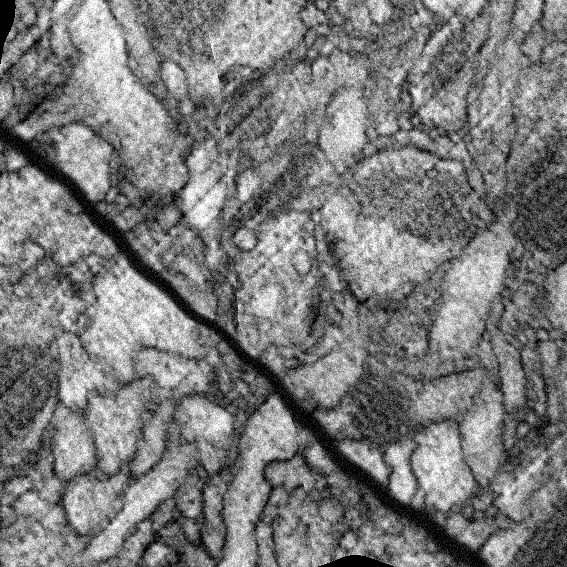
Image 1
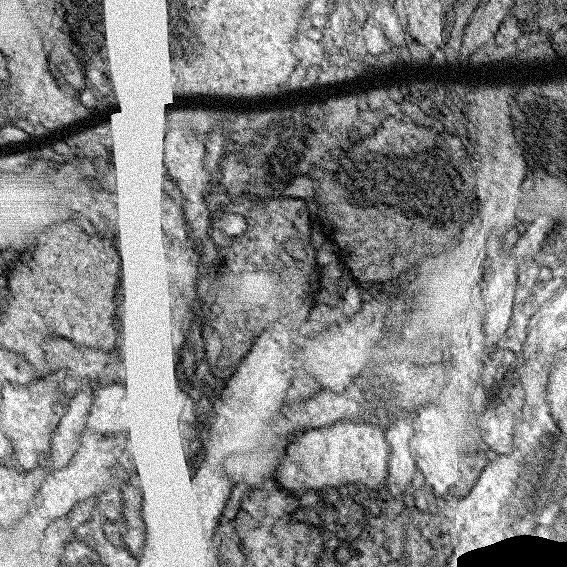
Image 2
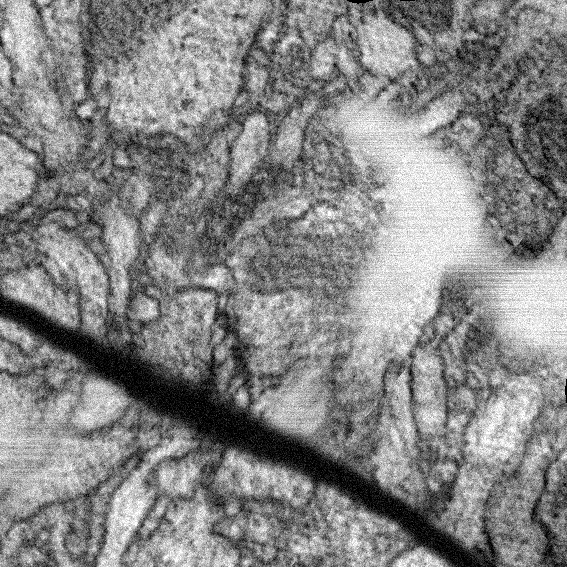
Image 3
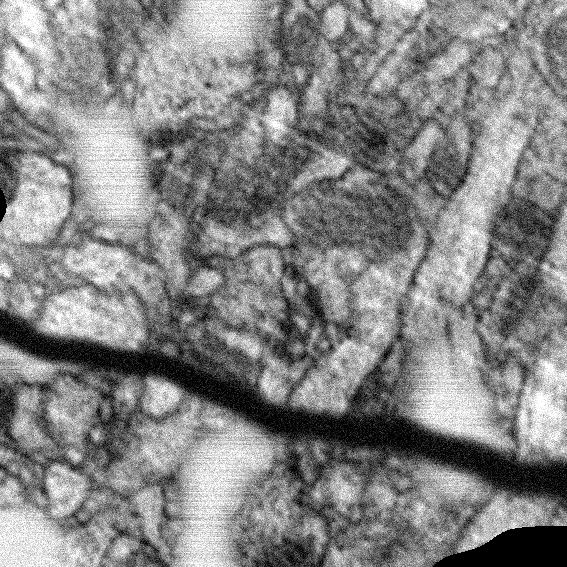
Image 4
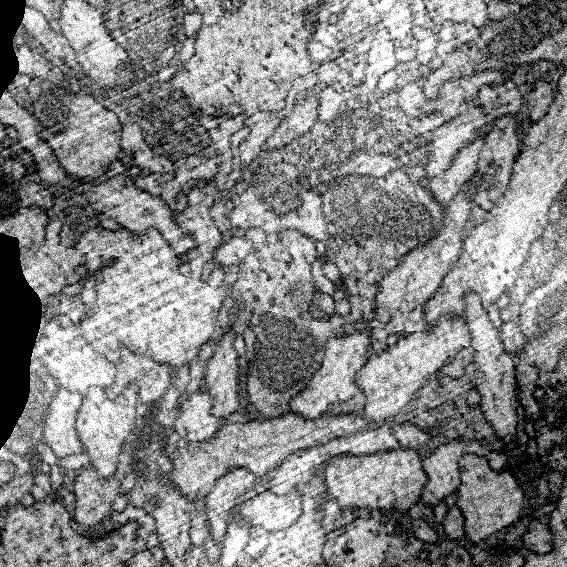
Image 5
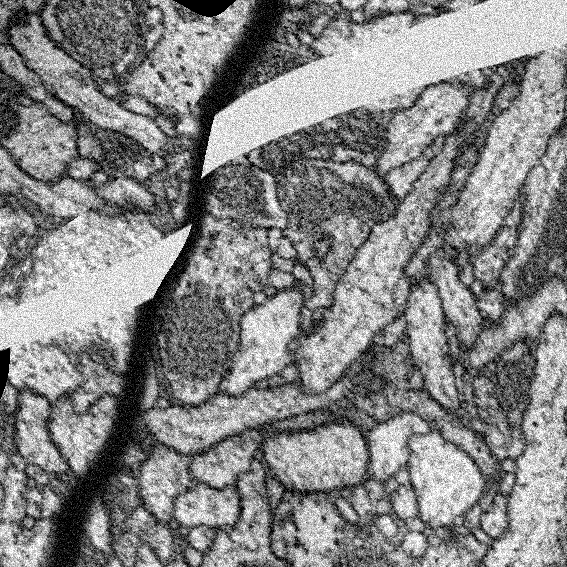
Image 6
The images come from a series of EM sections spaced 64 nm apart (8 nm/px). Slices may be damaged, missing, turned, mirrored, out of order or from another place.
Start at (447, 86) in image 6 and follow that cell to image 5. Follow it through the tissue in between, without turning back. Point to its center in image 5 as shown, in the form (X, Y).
(455, 134)

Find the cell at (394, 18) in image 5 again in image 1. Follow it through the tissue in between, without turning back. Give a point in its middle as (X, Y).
(381, 11)

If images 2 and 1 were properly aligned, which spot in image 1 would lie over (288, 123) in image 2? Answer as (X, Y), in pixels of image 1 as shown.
(301, 142)

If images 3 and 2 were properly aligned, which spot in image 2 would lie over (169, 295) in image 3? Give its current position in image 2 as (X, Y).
(253, 207)

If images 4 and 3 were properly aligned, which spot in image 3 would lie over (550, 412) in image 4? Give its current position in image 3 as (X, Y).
(499, 435)

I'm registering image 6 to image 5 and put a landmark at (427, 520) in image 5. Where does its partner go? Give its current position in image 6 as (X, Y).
(377, 506)

